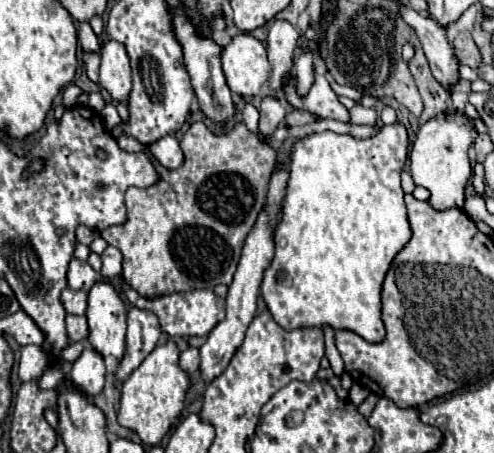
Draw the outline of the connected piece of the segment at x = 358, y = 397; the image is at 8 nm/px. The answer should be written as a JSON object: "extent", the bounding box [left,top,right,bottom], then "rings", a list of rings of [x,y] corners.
{"extent":[349,384,369,406],"rings":[[[353,384],[351,390],[349,390],[349,400],[351,400],[355,406],[359,406],[359,404],[367,398],[369,393],[367,388],[363,388],[363,386],[359,386],[359,384]]]}

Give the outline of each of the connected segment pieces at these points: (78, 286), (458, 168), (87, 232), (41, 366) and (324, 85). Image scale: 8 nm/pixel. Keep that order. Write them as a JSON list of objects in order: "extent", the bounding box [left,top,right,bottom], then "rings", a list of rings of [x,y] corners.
[{"extent":[67,258,99,292],"rings":[[[77,258],[71,260],[69,270],[67,270],[69,288],[73,288],[73,290],[85,290],[87,292],[95,284],[95,278],[99,278],[99,274],[87,262],[77,260]]]},{"extent":[409,114,477,212],"rings":[[[455,114],[451,120],[445,116],[431,118],[425,122],[415,138],[415,144],[409,154],[409,166],[415,186],[423,186],[429,190],[429,204],[443,212],[449,208],[463,208],[465,204],[465,188],[469,178],[473,176],[471,164],[467,158],[467,148],[473,144],[477,132],[473,130],[469,118],[465,114]]]},{"extent":[76,225,99,246],"rings":[[[80,225],[76,229],[77,242],[89,246],[91,242],[99,235],[99,233],[92,228]]]},{"extent":[19,346,49,382],"rings":[[[25,346],[21,350],[21,360],[19,360],[19,378],[23,382],[39,378],[49,366],[47,354],[39,346]]]},{"extent":[285,68,349,122],"rings":[[[323,68],[315,70],[315,84],[311,86],[309,94],[305,98],[299,98],[295,94],[295,80],[291,78],[289,84],[285,86],[285,96],[289,104],[297,110],[307,110],[317,114],[319,118],[333,118],[339,122],[349,122],[349,112],[347,108],[337,100],[337,94],[331,90],[329,82],[325,80]]]}]

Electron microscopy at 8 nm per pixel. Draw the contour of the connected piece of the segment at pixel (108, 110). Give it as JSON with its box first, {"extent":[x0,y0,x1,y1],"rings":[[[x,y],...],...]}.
{"extent":[101,104,121,128],"rings":[[[107,104],[107,106],[101,110],[101,118],[103,118],[103,122],[105,122],[107,128],[113,128],[115,124],[121,122],[121,118],[119,118],[115,106],[111,106],[111,104]]]}

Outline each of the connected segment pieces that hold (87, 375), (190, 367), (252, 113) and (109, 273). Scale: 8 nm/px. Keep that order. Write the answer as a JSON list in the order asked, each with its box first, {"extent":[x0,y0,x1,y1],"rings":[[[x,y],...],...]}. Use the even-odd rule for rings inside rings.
[{"extent":[69,346,105,396],"rings":[[[87,346],[83,350],[83,354],[73,362],[69,378],[87,396],[97,396],[103,390],[103,384],[105,384],[103,356],[97,350]]]},{"extent":[179,348,199,374],"rings":[[[187,348],[185,352],[181,352],[181,360],[179,360],[179,366],[187,372],[187,374],[193,374],[199,370],[199,350],[197,348]]]},{"extent":[243,104,259,132],"rings":[[[247,104],[243,110],[243,122],[251,132],[257,132],[257,120],[259,120],[259,110],[253,104]]]},{"extent":[101,246,121,280],"rings":[[[107,246],[105,252],[101,254],[103,258],[103,268],[101,268],[101,276],[107,280],[113,280],[117,274],[121,274],[121,250],[115,246]]]}]

